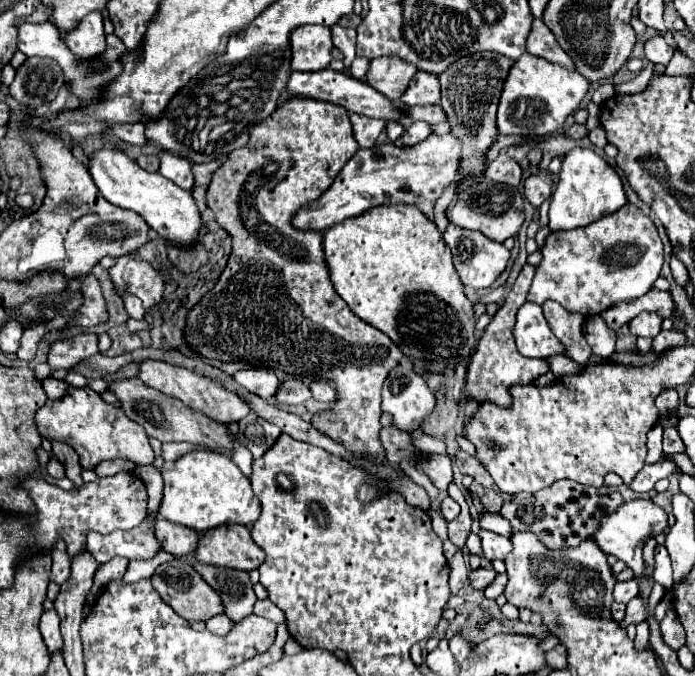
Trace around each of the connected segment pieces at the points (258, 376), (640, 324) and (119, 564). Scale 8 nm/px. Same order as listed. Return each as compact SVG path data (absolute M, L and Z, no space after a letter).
M247 369L247 371L237 371L233 375L233 379L243 385L245 389L249 389L251 393L263 397L263 399L271 399L279 387L279 379L275 377L273 371L265 371L265 369Z
M639 313L635 319L629 321L629 331L635 337L649 337L653 339L661 331L661 317L655 313Z
M115 557L115 559L111 559L109 563L103 563L103 565L99 567L99 571L95 573L93 587L87 595L87 605L90 606L96 601L109 582L109 579L119 579L119 577L123 577L123 573L127 571L127 565L129 565L129 559L125 559L125 557Z

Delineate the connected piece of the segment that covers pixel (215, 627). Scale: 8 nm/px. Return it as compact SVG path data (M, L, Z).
M217 615L207 621L207 631L215 633L215 635L225 635L225 633L229 633L231 627L233 627L233 623L229 621L227 615Z

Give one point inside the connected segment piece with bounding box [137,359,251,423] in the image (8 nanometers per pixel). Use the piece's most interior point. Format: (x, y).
(204, 395)

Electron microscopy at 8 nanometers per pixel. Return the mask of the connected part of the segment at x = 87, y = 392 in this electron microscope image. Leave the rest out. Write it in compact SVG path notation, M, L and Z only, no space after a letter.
M69 387L61 399L47 401L35 415L37 427L47 439L57 439L69 443L79 459L83 469L93 469L97 463L107 459L129 459L137 465L153 465L155 453L149 445L145 429L125 417L125 413L101 399L89 387Z

